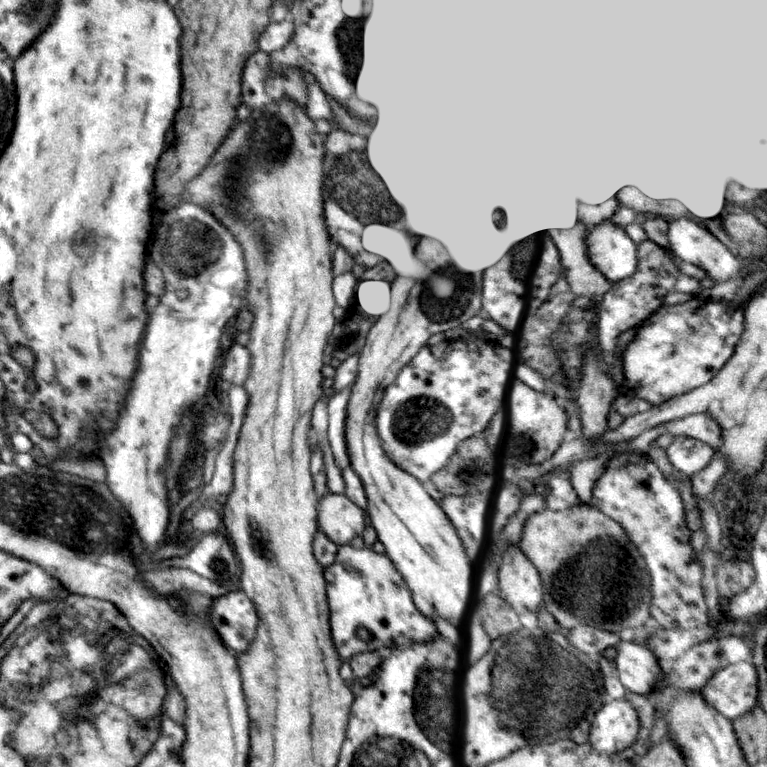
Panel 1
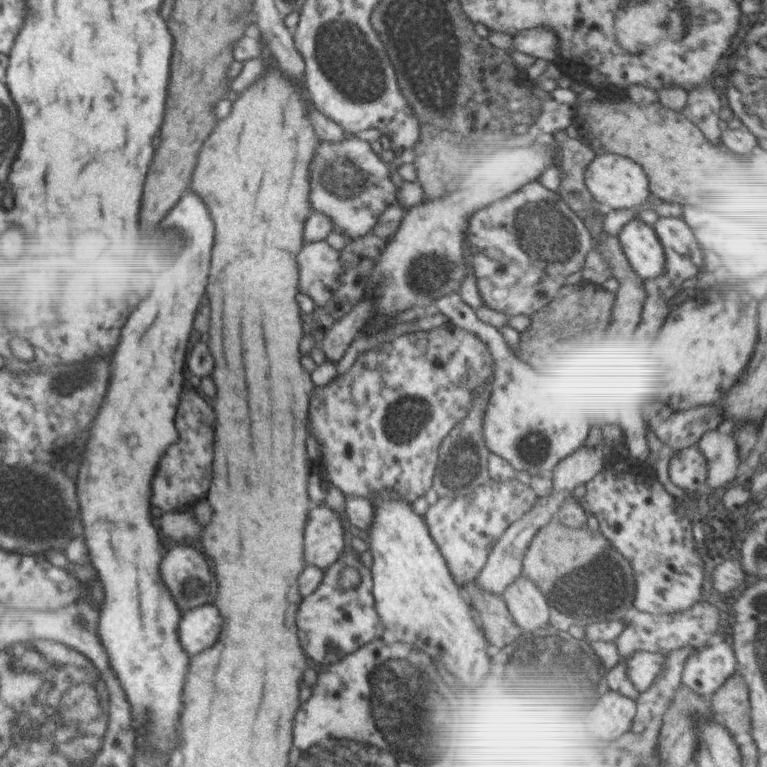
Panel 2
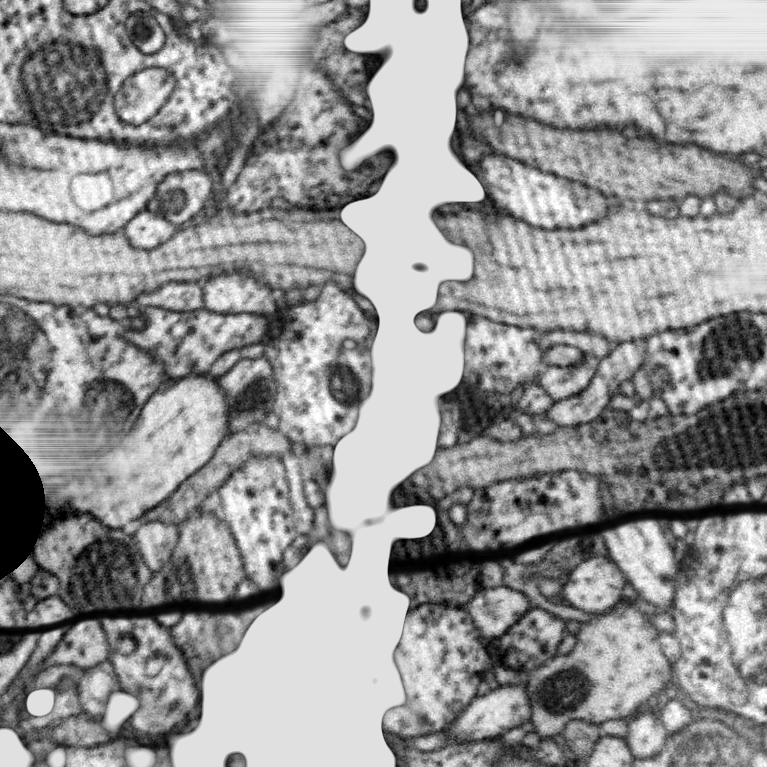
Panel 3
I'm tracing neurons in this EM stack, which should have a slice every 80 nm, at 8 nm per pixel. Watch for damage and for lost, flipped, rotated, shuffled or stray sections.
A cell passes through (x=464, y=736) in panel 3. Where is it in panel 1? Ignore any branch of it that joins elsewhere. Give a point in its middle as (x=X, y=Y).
(x=696, y=245)

